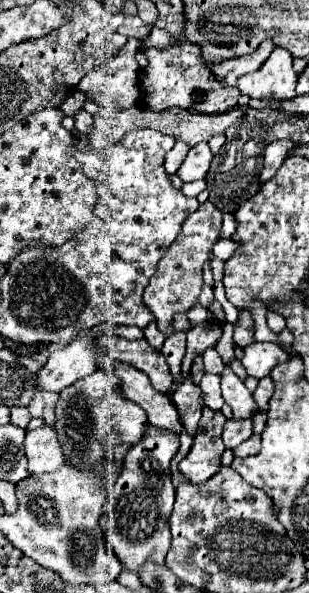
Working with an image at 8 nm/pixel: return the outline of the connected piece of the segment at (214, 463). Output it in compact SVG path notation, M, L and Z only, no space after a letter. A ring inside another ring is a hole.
M209 408L203 410L191 452L179 464L179 470L191 484L201 484L219 472L221 454L225 450L221 440L223 424L225 416L221 412L213 412Z

